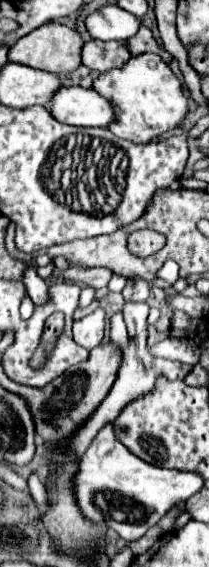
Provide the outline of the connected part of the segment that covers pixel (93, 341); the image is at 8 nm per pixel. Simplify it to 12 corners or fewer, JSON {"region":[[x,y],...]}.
{"region":[[98,308],[72,327],[74,341],[86,350],[104,338],[106,312]]}

